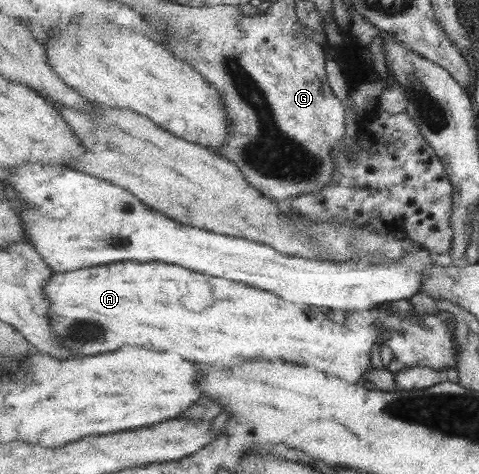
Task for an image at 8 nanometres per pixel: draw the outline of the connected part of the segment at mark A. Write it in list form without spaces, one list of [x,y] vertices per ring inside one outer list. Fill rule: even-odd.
[[[124,261],[105,264],[101,268],[54,273],[45,286],[44,294],[51,301],[49,317],[53,332],[57,332],[55,335],[61,340],[59,343],[69,348],[69,351],[81,354],[115,352],[125,344],[147,346],[149,342],[149,346],[159,352],[177,352],[185,360],[197,364],[205,375],[211,368],[237,368],[243,362],[253,360],[285,360],[293,364],[307,364],[309,354],[323,352],[323,372],[341,377],[351,384],[362,383],[363,376],[372,369],[372,355],[375,350],[371,341],[366,341],[359,331],[351,330],[349,320],[343,314],[337,318],[334,309],[293,304],[273,292],[251,286],[247,288],[247,284],[193,272],[193,269],[177,264]],[[215,312],[229,312],[229,318],[219,318]]]

